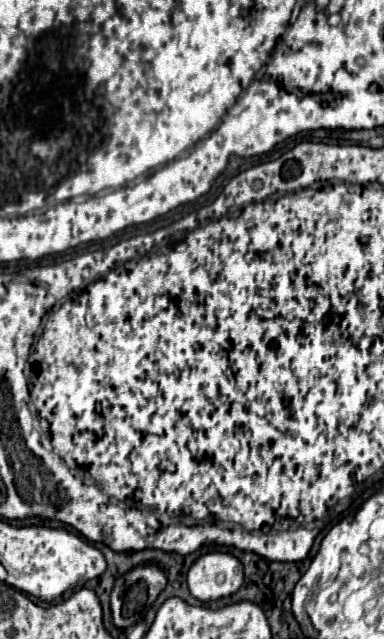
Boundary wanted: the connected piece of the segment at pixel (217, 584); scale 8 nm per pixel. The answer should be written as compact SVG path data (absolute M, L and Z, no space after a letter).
M210 551L194 561L188 571L188 589L200 601L216 601L232 595L244 581L242 563L220 551Z

